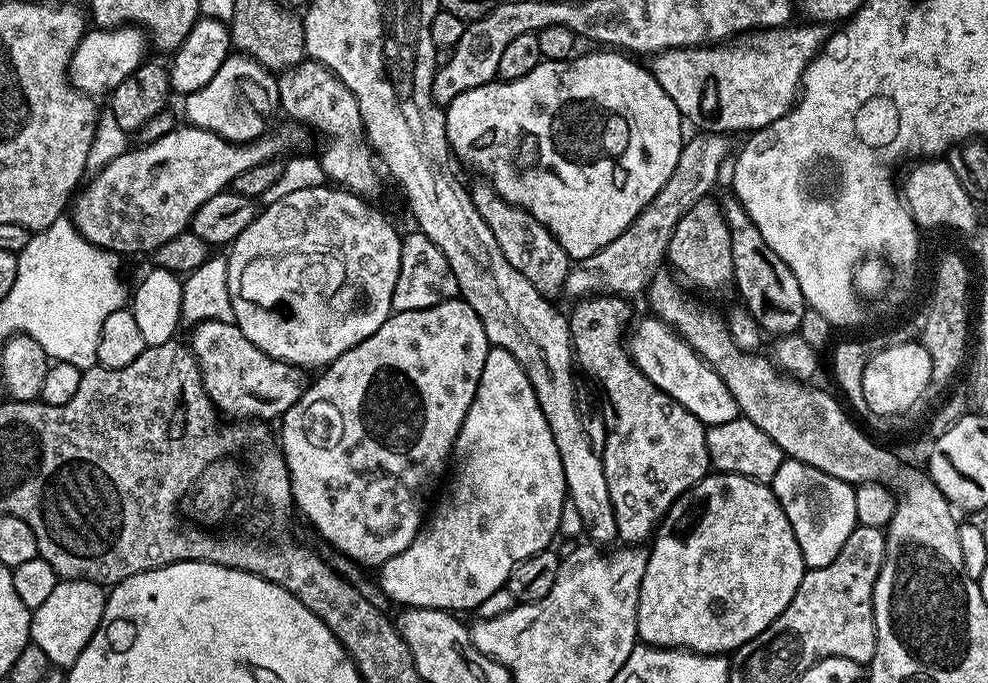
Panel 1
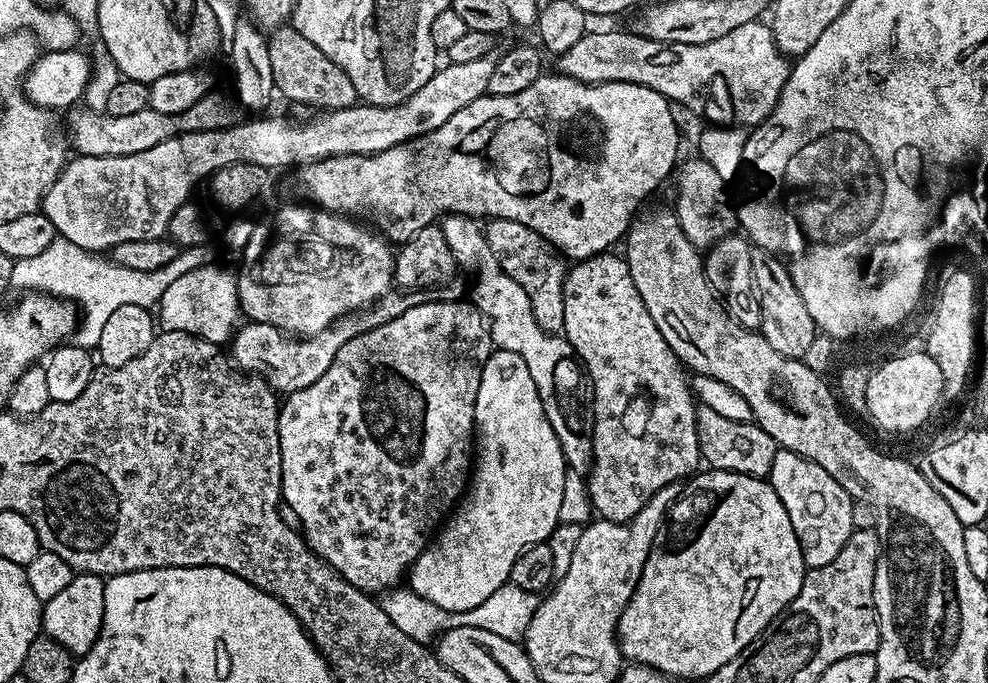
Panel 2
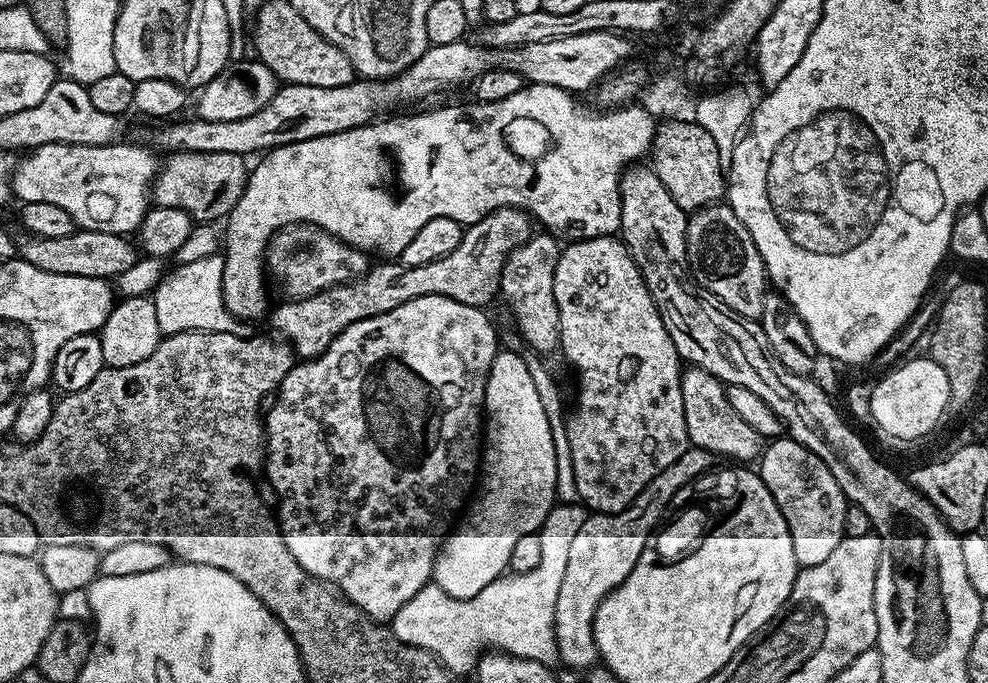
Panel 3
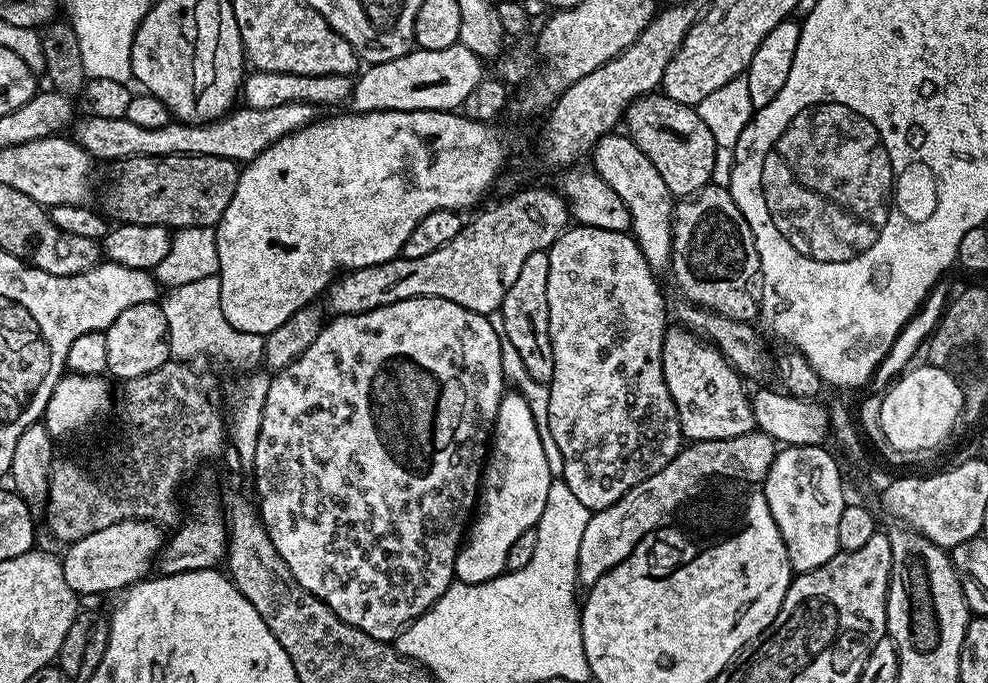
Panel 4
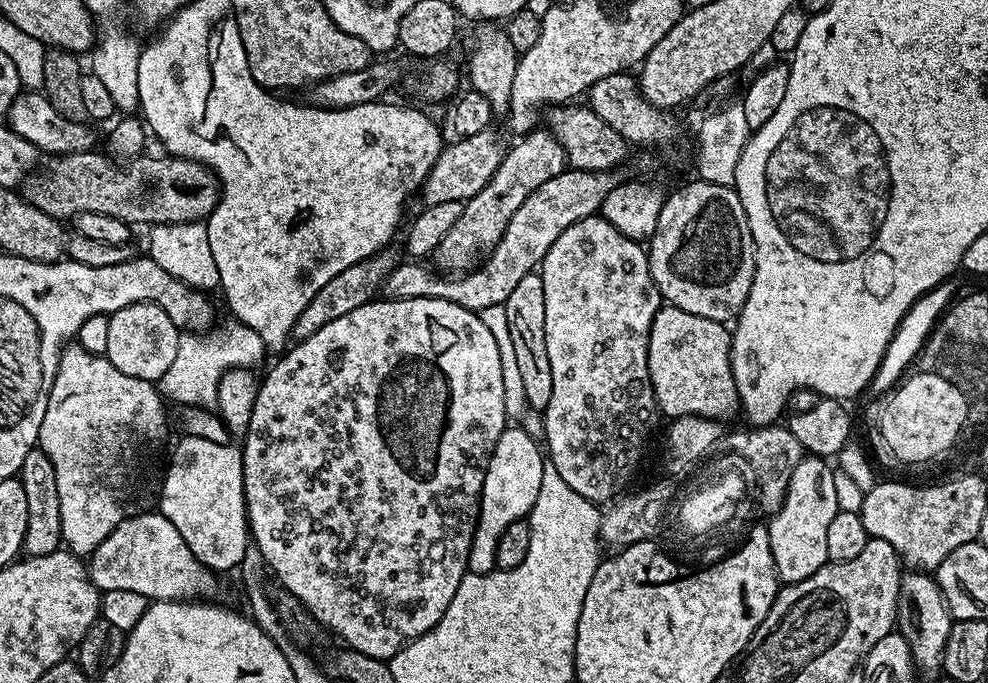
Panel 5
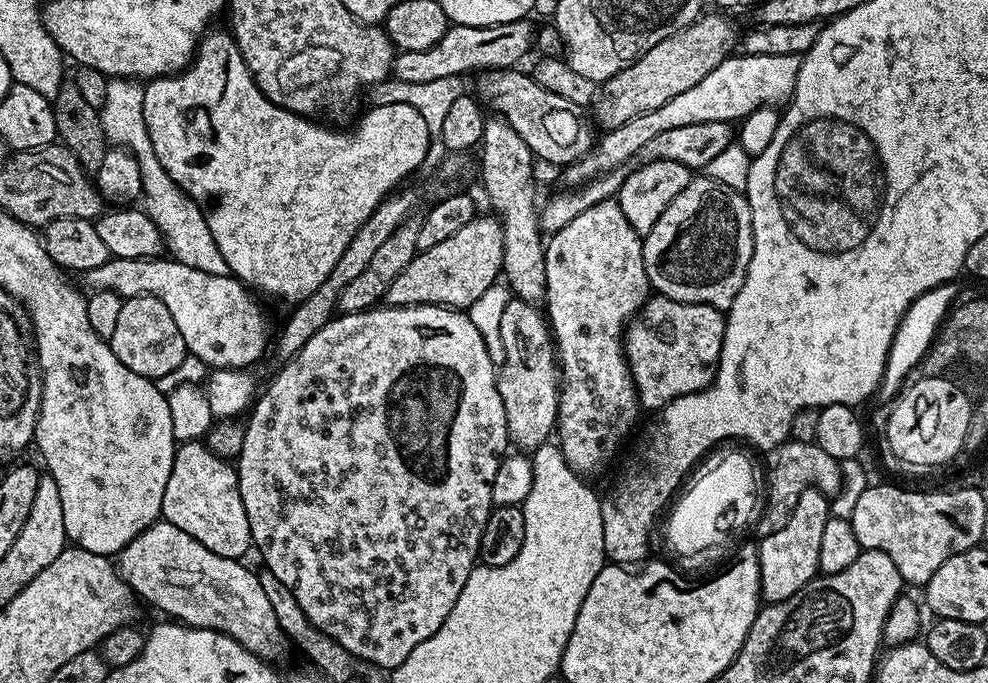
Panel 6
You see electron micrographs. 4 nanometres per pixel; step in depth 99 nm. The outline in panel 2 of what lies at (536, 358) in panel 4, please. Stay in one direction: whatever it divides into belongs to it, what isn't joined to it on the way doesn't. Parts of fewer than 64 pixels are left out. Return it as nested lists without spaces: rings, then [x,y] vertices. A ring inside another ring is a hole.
[[[489,219],[486,224],[488,245],[494,258],[526,290],[526,298],[530,298],[530,310],[534,310],[534,318],[542,330],[553,334],[564,331],[566,318],[566,302],[564,301],[564,273],[566,260],[556,247],[542,234],[530,230],[530,226],[522,226],[522,222],[513,220]]]

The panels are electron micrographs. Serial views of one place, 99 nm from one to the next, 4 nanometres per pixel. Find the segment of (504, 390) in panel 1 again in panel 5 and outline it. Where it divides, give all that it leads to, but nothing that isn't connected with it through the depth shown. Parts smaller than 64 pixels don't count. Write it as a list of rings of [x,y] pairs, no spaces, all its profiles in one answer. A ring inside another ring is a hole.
[[[519,426],[505,427],[486,466],[480,495],[480,511],[470,542],[468,572],[484,576],[496,568],[498,538],[502,538],[502,530],[506,530],[506,526],[525,519],[532,511],[538,498],[538,490],[542,486],[542,470],[545,463],[546,456],[541,445],[526,430]]]

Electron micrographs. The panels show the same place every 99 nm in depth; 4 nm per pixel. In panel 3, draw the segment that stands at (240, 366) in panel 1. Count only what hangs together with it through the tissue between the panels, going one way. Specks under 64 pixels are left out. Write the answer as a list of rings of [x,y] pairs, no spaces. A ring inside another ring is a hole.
[[[499,208],[486,214],[478,222],[464,228],[464,237],[450,254],[426,266],[406,268],[399,262],[380,262],[369,267],[357,280],[322,290],[313,296],[284,302],[271,309],[272,328],[277,337],[292,345],[293,352],[307,362],[320,356],[354,322],[378,314],[386,314],[414,298],[445,296],[466,306],[484,308],[500,291],[500,275],[510,253],[534,235],[534,221],[523,208]]]

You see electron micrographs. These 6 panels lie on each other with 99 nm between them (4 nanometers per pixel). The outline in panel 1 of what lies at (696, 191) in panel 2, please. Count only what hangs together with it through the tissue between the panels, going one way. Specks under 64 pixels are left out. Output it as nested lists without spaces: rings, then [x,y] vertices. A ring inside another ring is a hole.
[[[705,198],[694,202],[694,206],[690,206],[686,214],[682,214],[682,222],[674,226],[666,260],[669,265],[673,264],[671,267],[675,275],[689,289],[701,288],[704,292],[716,292],[727,284],[729,287],[733,279],[730,229],[721,205],[716,200],[714,202],[712,198]]]

